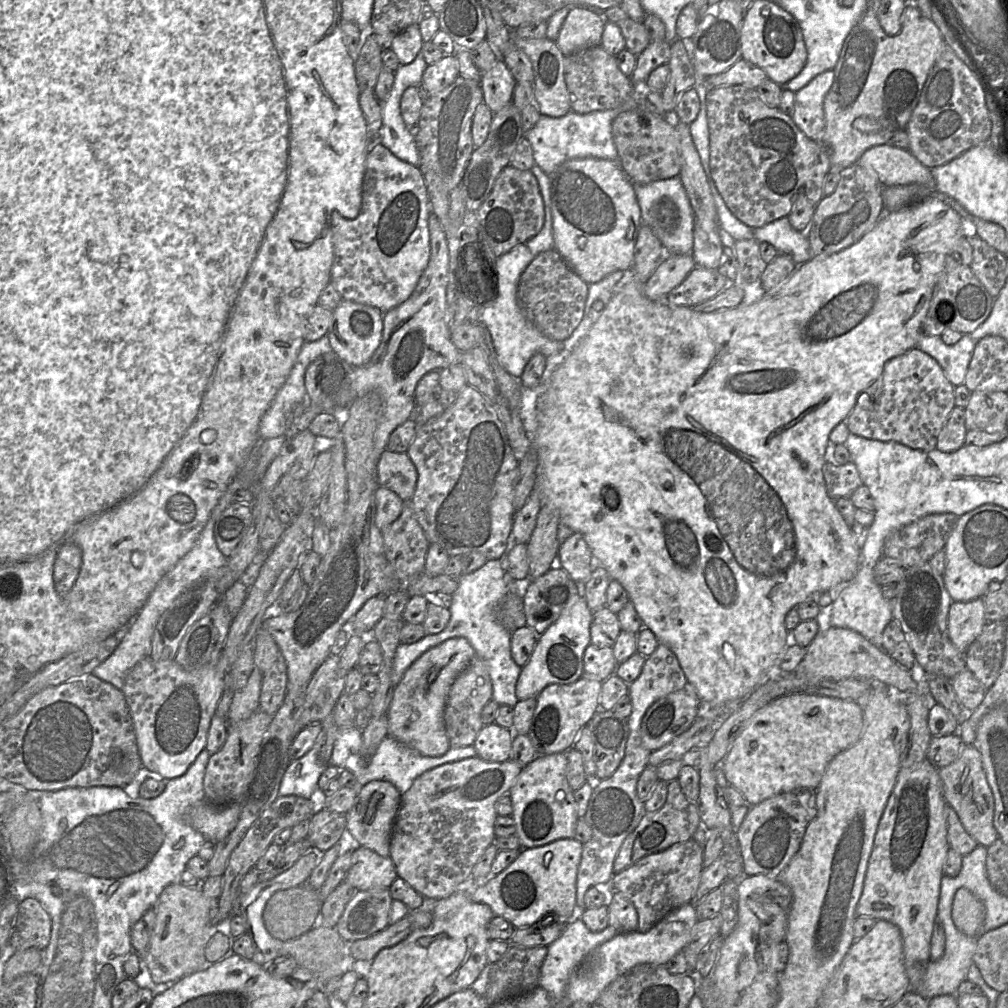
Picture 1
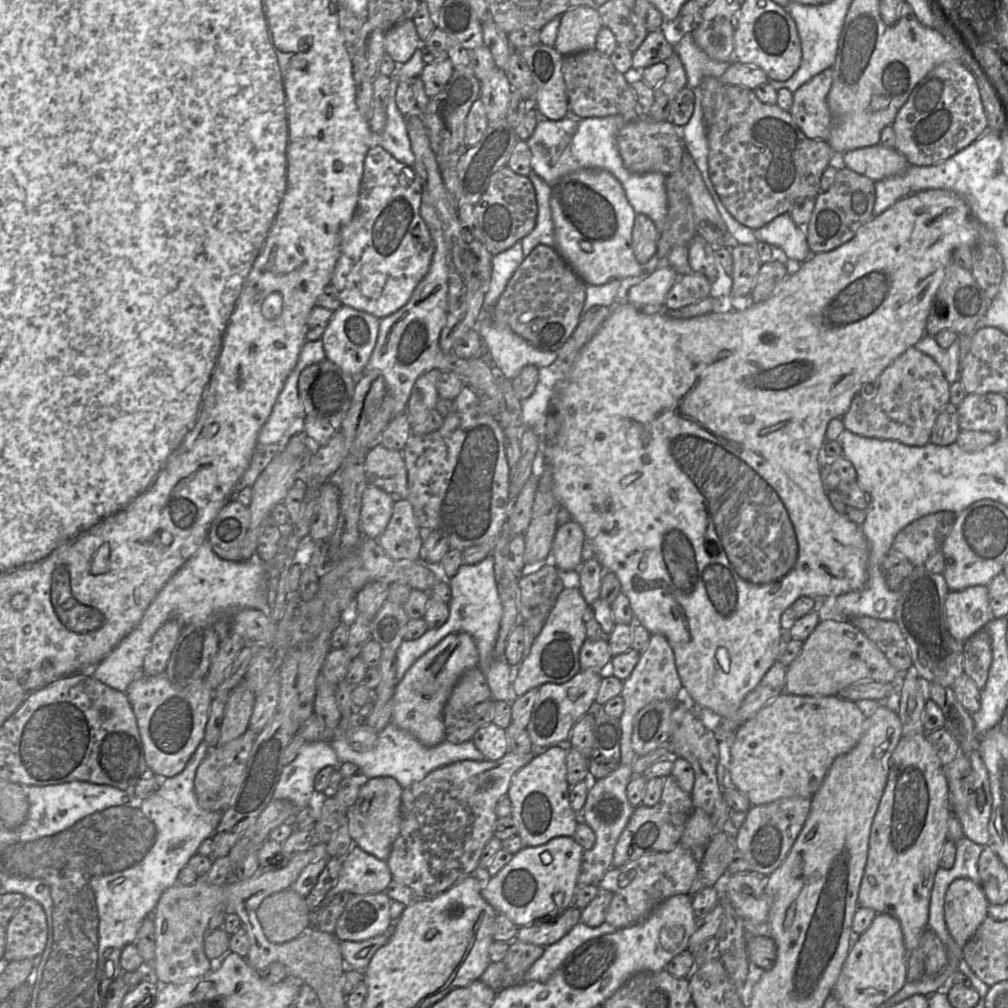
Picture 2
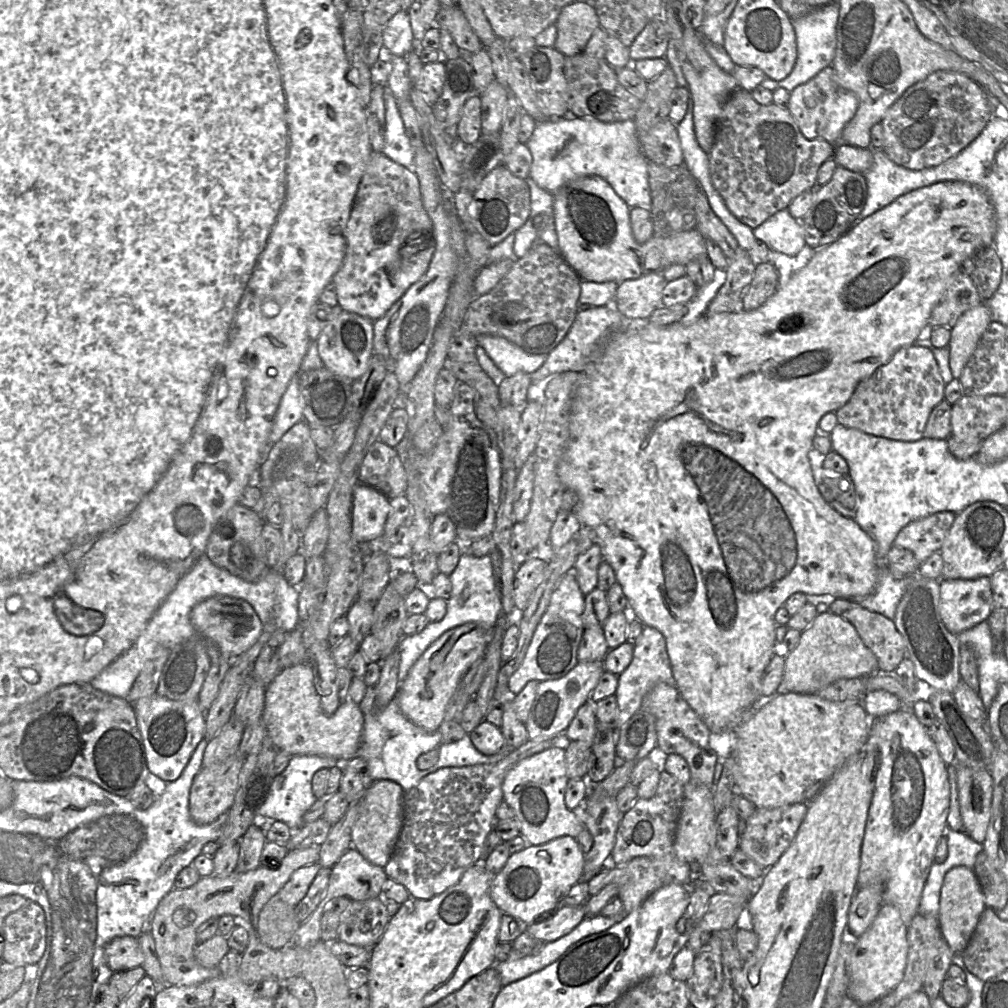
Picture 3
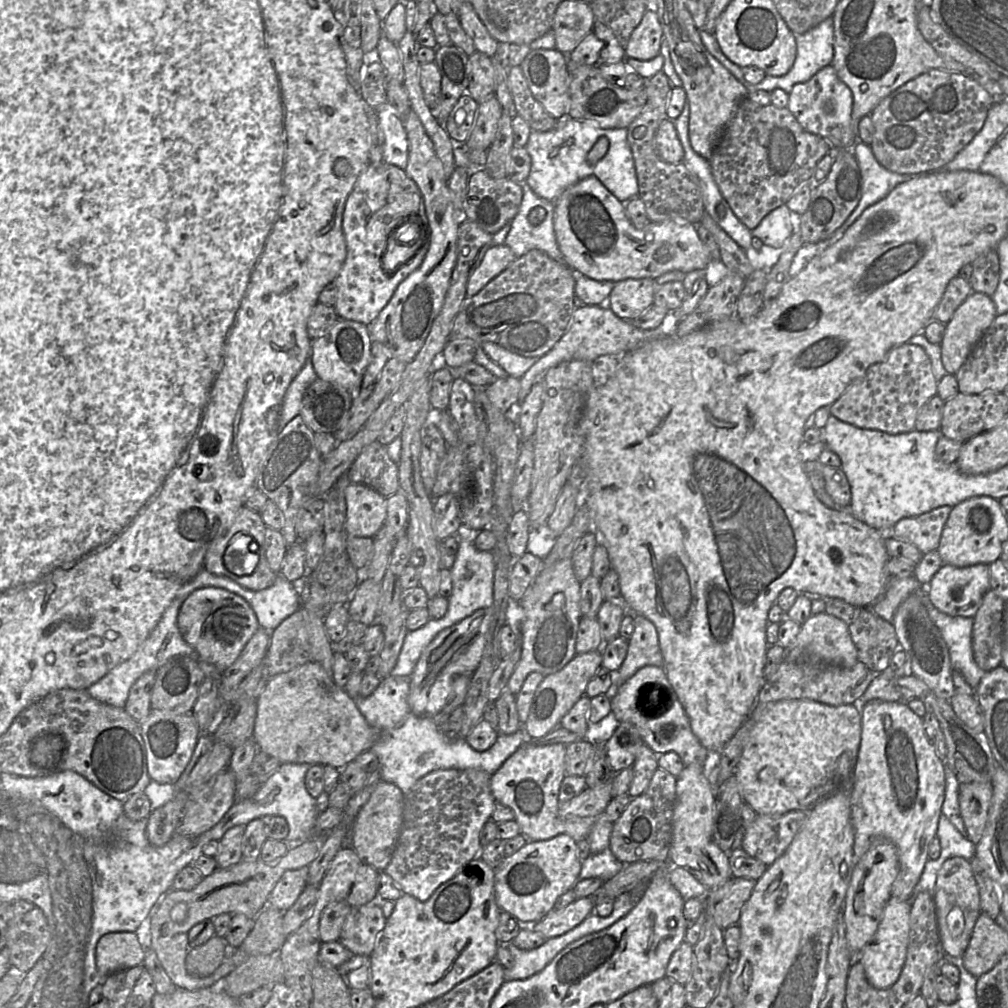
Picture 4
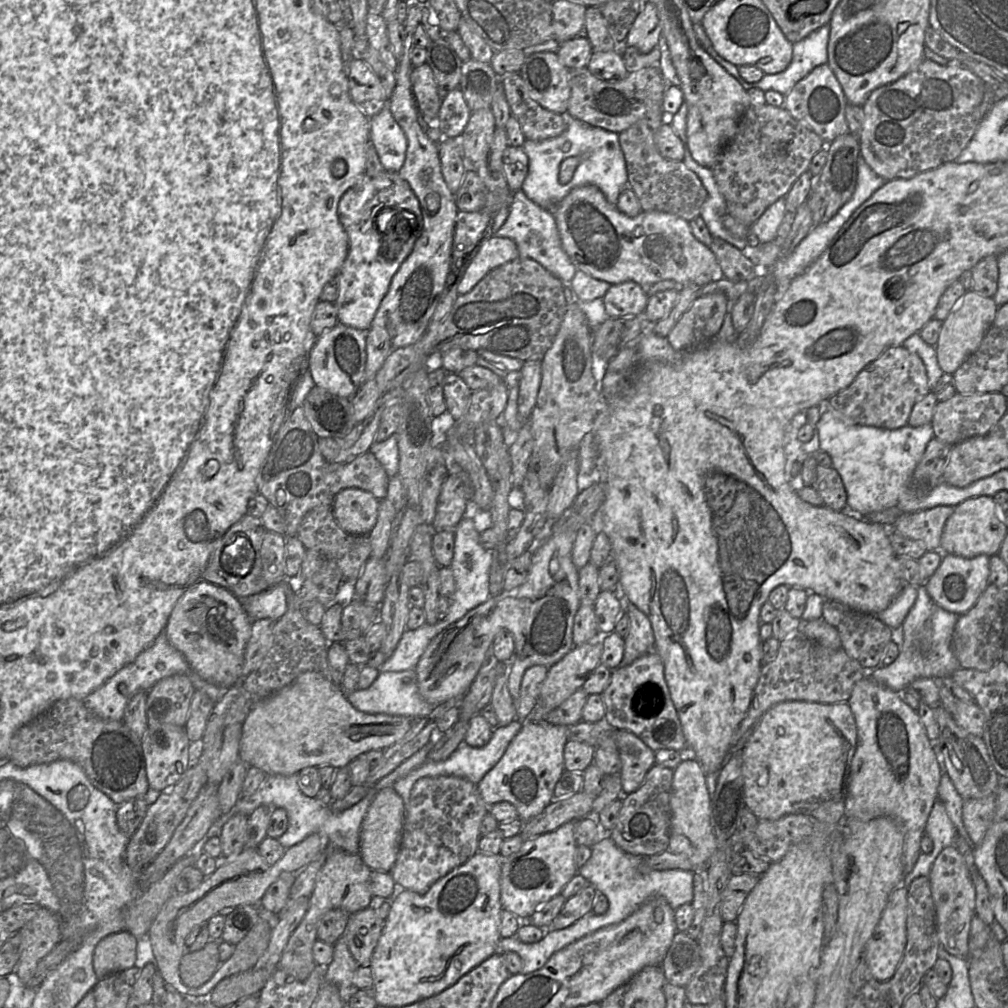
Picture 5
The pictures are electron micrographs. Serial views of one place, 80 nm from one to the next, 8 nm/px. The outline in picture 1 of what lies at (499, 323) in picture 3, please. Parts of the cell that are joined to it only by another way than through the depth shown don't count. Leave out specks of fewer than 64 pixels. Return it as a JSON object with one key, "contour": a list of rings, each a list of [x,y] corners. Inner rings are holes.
{"contour":[[[555,249],[543,251],[520,275],[517,301],[526,317],[549,339],[564,342],[584,316],[588,286],[562,259]]]}

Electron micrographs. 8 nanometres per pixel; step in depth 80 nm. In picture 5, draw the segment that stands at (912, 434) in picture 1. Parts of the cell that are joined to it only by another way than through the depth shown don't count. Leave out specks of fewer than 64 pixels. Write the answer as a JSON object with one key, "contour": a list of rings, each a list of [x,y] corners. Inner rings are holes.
{"contour":[[[903,346],[890,347],[860,371],[848,387],[829,398],[829,409],[840,412],[859,425],[898,429],[908,425],[914,404],[929,392],[922,359]]]}

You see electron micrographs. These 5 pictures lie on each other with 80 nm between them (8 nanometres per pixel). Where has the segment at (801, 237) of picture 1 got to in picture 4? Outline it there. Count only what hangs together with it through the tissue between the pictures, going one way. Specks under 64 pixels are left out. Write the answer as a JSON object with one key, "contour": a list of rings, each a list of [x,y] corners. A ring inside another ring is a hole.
{"contour":[[[784,204],[767,214],[751,233],[763,244],[781,249],[792,235],[796,223],[797,217]]]}

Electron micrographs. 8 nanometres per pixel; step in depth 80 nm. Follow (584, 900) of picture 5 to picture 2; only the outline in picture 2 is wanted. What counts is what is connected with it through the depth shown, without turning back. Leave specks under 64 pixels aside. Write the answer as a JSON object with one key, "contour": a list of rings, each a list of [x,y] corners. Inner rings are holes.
{"contour":[[[571,906],[561,913],[553,923],[547,921],[546,923],[519,927],[516,939],[546,947],[567,935],[581,921],[581,913],[582,909]]]}

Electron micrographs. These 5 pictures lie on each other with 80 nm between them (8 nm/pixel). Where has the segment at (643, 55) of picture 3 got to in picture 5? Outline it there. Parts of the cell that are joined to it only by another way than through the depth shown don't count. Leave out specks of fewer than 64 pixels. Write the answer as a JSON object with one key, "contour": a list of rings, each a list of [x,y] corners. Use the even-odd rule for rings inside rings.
{"contour":[[[653,1],[641,3],[641,11],[636,17],[626,39],[627,47],[634,47],[646,54],[657,46],[662,32],[656,4]]]}

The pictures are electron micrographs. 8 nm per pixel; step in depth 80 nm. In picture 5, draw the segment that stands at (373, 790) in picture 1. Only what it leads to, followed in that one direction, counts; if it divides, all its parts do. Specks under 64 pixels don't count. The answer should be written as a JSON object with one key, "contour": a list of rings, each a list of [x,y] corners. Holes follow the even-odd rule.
{"contour":[[[394,787],[380,790],[374,797],[362,821],[359,836],[359,854],[372,871],[389,872],[400,849],[404,825],[405,806]]]}

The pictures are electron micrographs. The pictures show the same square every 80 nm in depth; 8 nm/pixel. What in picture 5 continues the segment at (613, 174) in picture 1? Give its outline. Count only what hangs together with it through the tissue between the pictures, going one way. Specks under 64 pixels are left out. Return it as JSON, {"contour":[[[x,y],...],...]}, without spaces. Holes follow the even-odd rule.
{"contour":[[[594,185],[573,189],[560,202],[554,217],[562,248],[576,270],[611,285],[634,281],[642,287],[649,287],[659,281],[673,280],[702,287],[712,281],[713,271],[720,267],[711,248],[693,236],[687,220],[659,211],[641,211],[635,217],[628,217],[616,205],[609,203],[601,190]]]}

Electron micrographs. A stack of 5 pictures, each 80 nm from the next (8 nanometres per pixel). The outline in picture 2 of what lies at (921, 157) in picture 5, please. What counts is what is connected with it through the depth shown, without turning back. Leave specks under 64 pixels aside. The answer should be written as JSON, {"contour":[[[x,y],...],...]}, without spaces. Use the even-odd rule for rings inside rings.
{"contour":[[[944,62],[914,87],[891,126],[895,132],[895,150],[912,166],[928,166],[950,158],[977,140],[987,130],[988,121],[973,75],[960,62]]]}

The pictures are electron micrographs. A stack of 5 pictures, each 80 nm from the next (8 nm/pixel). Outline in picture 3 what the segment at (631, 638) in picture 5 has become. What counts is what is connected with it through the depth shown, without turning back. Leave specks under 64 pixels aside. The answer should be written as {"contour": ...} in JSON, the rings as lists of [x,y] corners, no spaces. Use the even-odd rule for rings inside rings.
{"contour":[[[644,626],[641,635],[637,639],[633,649],[633,659],[629,666],[618,676],[618,687],[615,693],[617,699],[617,713],[614,726],[620,728],[642,706],[643,698],[658,684],[666,683],[674,685],[671,663],[666,650],[665,638],[656,628]]]}

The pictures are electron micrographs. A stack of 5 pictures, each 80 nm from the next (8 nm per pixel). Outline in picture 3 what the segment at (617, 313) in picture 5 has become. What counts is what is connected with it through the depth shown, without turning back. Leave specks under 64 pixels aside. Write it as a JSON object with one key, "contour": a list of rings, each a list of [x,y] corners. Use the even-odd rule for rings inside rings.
{"contour":[[[662,272],[618,284],[613,306],[627,318],[648,319],[662,305],[662,291],[668,282]]]}

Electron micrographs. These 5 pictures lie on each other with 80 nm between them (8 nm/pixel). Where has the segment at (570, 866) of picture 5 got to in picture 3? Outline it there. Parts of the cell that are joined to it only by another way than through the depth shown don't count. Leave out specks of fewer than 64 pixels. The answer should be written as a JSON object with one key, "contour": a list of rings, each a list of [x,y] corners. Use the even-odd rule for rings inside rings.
{"contour":[[[561,836],[541,845],[527,845],[513,853],[500,872],[492,879],[490,896],[502,913],[522,921],[525,925],[548,919],[557,908],[563,906],[563,899],[571,888],[584,878],[584,853],[571,836]]]}

